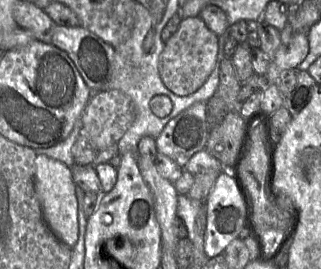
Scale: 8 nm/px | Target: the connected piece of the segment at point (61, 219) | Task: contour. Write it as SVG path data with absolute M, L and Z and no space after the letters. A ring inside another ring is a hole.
M45 155L35 157L34 189L44 220L54 235L71 249L78 239L77 198L71 169Z

